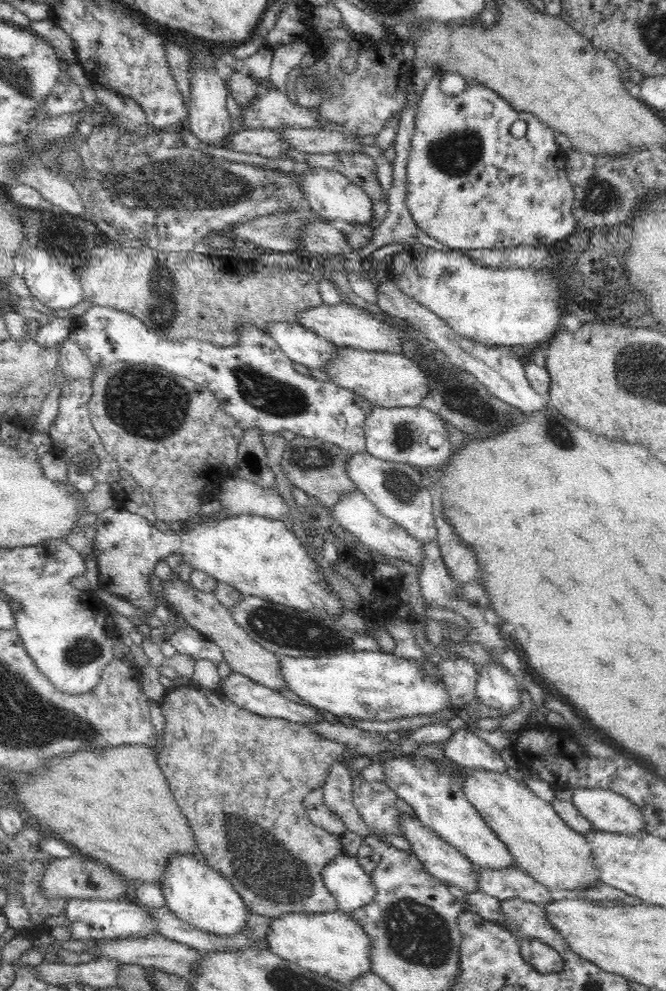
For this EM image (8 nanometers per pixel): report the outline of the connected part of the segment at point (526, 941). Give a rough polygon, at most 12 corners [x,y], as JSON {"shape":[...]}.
{"shape":[[522,938],[521,955],[542,974],[562,970],[560,953],[537,938]]}

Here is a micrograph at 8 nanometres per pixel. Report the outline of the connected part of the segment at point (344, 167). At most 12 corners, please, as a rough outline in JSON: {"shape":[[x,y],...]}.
{"shape":[[358,153],[303,154],[307,170],[336,170],[375,202],[389,191],[374,158]]}

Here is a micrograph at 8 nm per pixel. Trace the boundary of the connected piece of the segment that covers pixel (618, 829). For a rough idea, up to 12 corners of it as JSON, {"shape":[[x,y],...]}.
{"shape":[[588,788],[573,805],[597,830],[646,830],[640,809],[622,795]]}

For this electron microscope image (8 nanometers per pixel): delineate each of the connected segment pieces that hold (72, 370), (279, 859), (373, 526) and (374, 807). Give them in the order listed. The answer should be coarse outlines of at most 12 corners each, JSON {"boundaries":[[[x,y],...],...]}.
{"boundaries":[[[72,338],[61,343],[58,354],[63,382],[92,381],[93,362]],[[179,684],[156,751],[254,914],[327,913],[345,836],[304,798],[352,754]],[[363,492],[331,506],[336,526],[381,555],[419,570],[424,543]],[[354,774],[353,805],[374,834],[404,836],[398,795]]]}

